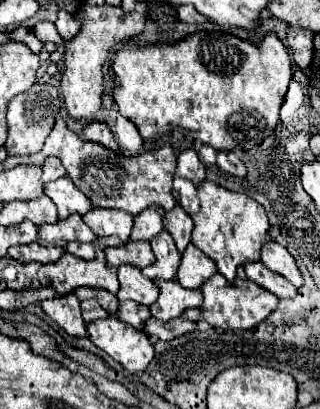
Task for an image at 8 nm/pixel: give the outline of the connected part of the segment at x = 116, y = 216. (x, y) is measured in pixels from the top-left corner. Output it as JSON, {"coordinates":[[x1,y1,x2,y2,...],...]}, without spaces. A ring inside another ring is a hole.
{"coordinates":[[90,209,82,219,96,233,96,237,118,235,126,243,134,217,118,209]]}

